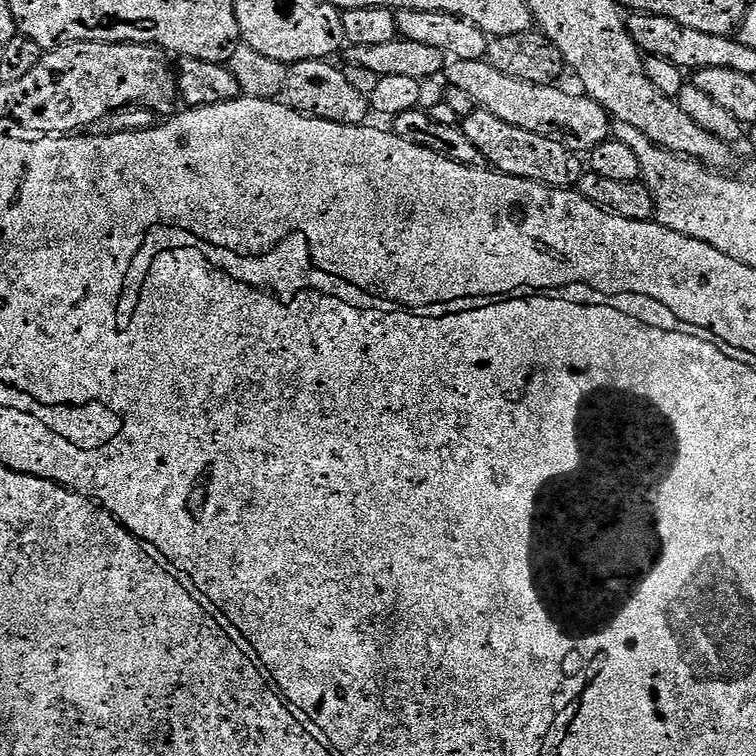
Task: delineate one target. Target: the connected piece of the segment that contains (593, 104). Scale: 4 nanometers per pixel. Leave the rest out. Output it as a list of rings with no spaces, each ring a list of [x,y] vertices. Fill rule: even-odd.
[[[487,59],[452,60],[446,68],[446,80],[451,87],[453,84],[462,95],[476,100],[474,104],[477,109],[484,109],[490,114],[496,115],[498,119],[509,123],[510,126],[520,127],[522,130],[532,131],[534,134],[541,135],[542,138],[553,139],[554,142],[562,143],[574,153],[591,153],[592,149],[597,148],[603,140],[609,139],[609,114],[597,100],[592,99],[587,94],[575,96],[572,92],[563,92],[560,86],[531,84],[530,82],[522,82],[518,78],[510,78],[506,74],[499,72],[493,64],[488,63]]]

